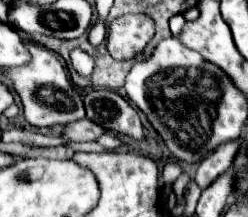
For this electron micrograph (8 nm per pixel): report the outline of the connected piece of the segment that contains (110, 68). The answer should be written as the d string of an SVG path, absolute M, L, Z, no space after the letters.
M88 34L76 38L76 40L66 40L66 42L48 42L46 44L50 50L54 50L56 54L60 54L68 64L70 64L70 50L72 48L80 48L84 52L88 52L94 58L94 72L90 76L80 76L80 74L72 74L72 82L80 88L112 88L118 90L124 86L124 78L128 74L128 70L132 68L132 64L128 62L116 62L108 52L106 52L106 44L100 46L92 46L88 44Z

